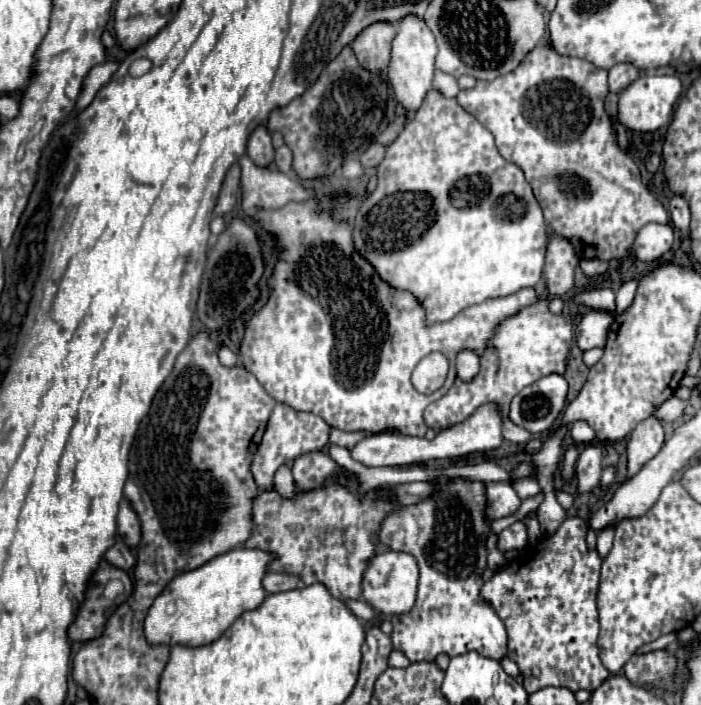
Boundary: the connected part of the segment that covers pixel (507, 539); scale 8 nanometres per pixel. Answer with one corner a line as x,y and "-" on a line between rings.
522,520
514,522
506,530
500,532
500,550
522,550
528,546
528,530

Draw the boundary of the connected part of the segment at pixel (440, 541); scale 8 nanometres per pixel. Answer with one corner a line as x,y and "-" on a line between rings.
448,476
434,478
432,484
436,486
432,496
420,500
418,504
398,506
394,512
388,512
378,532
378,540
384,546
412,554
420,568
418,598
414,608
406,614
392,616
394,650
406,654
410,662
434,662
438,654
448,654
452,658
470,650
500,660
502,656
506,656
506,628
496,610
480,598
480,588
484,584
480,574
486,568
486,538
490,534
490,520
486,516
486,484

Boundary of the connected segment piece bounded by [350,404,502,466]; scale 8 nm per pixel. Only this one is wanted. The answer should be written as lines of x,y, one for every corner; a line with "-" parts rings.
484,404
462,424
436,432
432,440
418,438
418,436
400,436
400,434
372,434
360,440
350,450
350,454
354,460
362,462
364,466
408,466
408,464
420,464
420,462
430,462
430,460
458,458
458,456
466,456
472,452
488,452
500,446
502,446
500,410
496,404

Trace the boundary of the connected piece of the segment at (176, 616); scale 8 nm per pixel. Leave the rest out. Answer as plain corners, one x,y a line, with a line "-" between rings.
240,546
232,548
230,554
216,556
202,568
176,576
148,610
144,622
148,642
168,646
204,646
218,640
218,636
222,636
236,618
248,610
256,610
264,602
266,590
262,586
262,578
268,572
268,564
274,560
274,552

